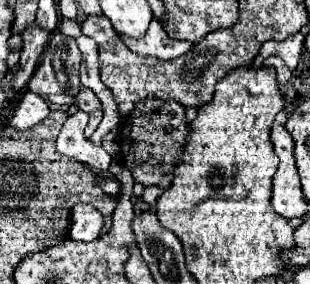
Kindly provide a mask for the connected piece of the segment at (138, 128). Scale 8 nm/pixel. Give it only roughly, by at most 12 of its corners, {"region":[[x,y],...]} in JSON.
{"region":[[176,101],[132,109],[122,145],[140,185],[168,189],[190,123]]}

